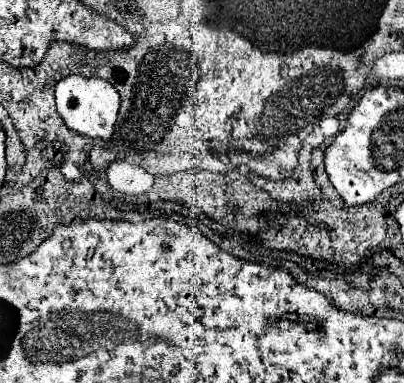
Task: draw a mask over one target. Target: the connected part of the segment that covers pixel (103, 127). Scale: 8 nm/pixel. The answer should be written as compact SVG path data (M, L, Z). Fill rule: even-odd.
M77 74L67 76L55 85L55 103L57 112L71 130L91 138L103 138L103 140L111 138L119 112L119 94L107 80L83 78Z

